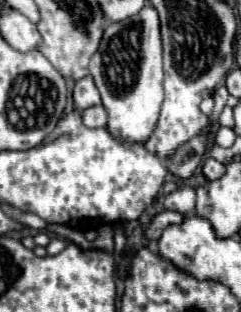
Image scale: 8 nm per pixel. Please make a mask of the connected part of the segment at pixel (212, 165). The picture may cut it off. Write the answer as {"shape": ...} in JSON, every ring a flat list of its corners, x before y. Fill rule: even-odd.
{"shape":[[205,159,205,163,203,163,203,175,205,175,205,179,219,179,221,175,225,173,225,165,223,163,219,163,217,159]]}

